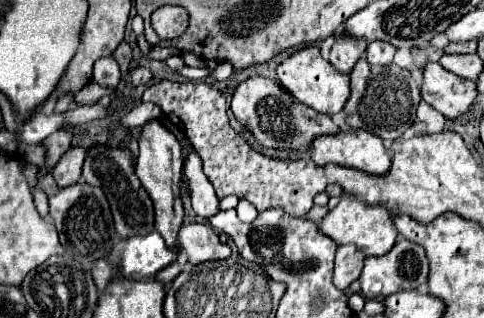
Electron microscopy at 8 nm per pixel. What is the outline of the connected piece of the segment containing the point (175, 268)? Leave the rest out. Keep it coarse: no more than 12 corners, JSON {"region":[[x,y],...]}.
{"region":[[174,262],[156,276],[168,285],[183,270],[183,266]]}

